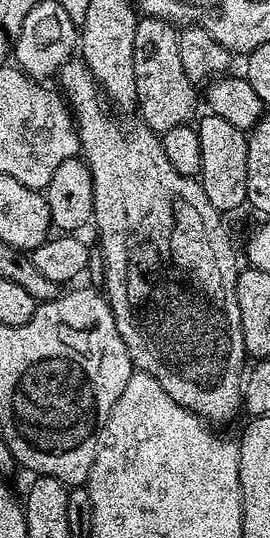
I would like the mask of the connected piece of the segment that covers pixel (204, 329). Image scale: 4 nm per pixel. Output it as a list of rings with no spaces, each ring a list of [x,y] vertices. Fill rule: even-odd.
[[[82,58],[65,61],[57,73],[58,80],[60,84],[58,87],[70,107],[71,115],[75,118],[75,131],[79,133],[81,159],[87,165],[89,174],[93,178],[93,210],[95,211],[93,228],[99,231],[100,249],[98,248],[98,251],[103,258],[102,281],[105,285],[107,284],[107,288],[105,287],[107,302],[117,322],[117,334],[121,334],[121,342],[125,342],[125,350],[129,350],[131,363],[138,371],[148,372],[153,378],[157,378],[157,382],[161,382],[161,390],[165,390],[165,394],[169,394],[169,398],[173,398],[177,406],[185,406],[185,410],[197,414],[204,422],[212,426],[227,424],[238,412],[241,412],[245,379],[243,360],[248,359],[248,354],[245,350],[245,338],[241,326],[241,306],[237,306],[235,293],[241,268],[240,265],[235,265],[235,248],[231,245],[231,236],[227,233],[226,226],[223,225],[224,217],[213,206],[213,202],[205,198],[202,183],[195,176],[181,174],[177,166],[169,162],[169,154],[165,154],[165,146],[160,133],[154,132],[149,125],[143,123],[142,119],[123,121],[107,113],[108,105],[101,95],[100,86]]]

